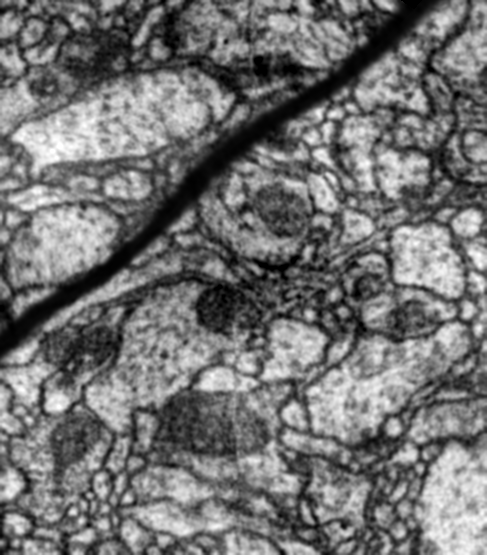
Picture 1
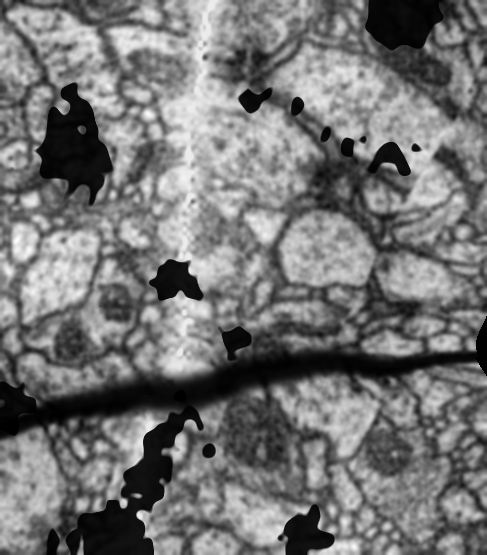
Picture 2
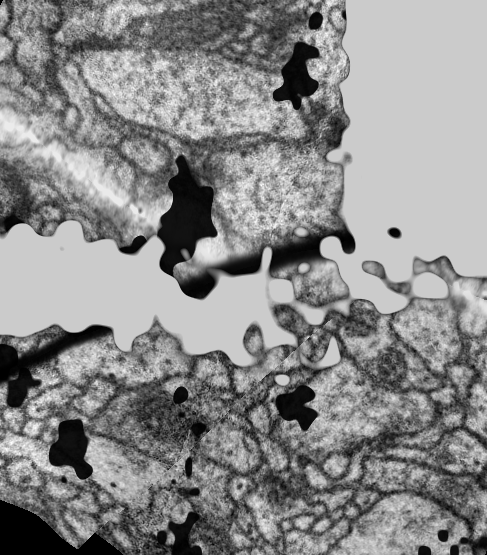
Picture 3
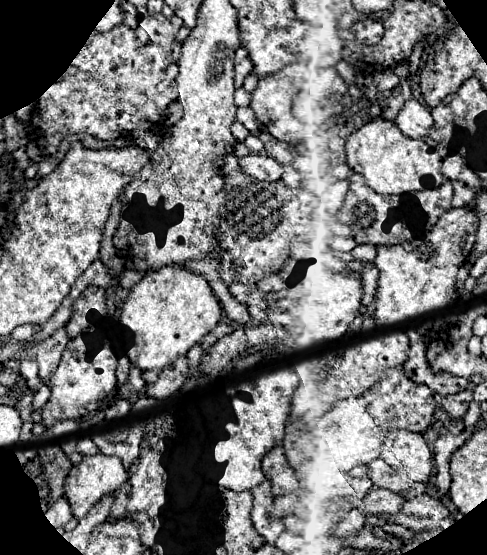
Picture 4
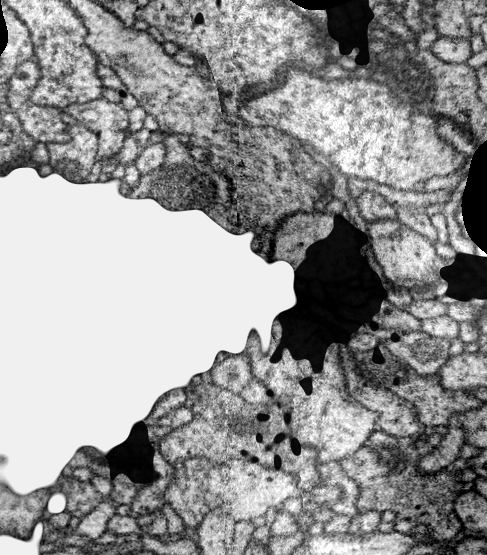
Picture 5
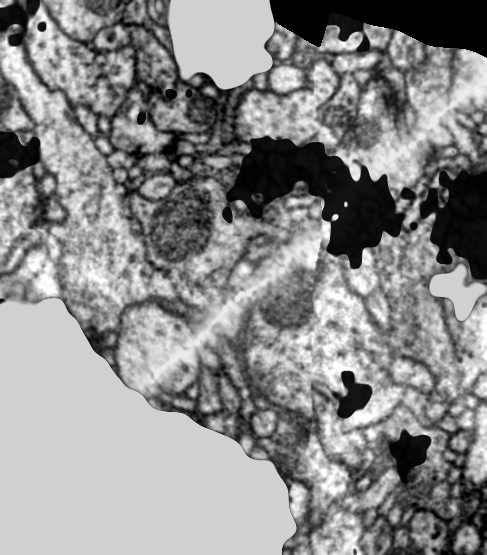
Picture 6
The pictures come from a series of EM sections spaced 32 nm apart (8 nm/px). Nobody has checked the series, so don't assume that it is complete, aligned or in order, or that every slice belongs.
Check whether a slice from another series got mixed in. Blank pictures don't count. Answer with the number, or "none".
none

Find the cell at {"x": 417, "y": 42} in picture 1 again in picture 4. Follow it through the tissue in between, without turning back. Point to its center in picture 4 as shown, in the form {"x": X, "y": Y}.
{"x": 270, "y": 30}

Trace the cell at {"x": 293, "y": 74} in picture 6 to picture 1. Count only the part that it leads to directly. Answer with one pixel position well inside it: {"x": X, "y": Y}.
{"x": 467, "y": 224}

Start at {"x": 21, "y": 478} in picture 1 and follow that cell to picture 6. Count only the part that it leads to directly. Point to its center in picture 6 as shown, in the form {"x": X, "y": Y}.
{"x": 427, "y": 531}

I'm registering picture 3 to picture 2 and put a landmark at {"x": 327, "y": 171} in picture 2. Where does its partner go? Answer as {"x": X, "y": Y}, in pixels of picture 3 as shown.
{"x": 204, "y": 166}

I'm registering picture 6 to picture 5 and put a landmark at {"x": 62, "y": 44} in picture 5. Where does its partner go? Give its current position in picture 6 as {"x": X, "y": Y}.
{"x": 69, "y": 69}

